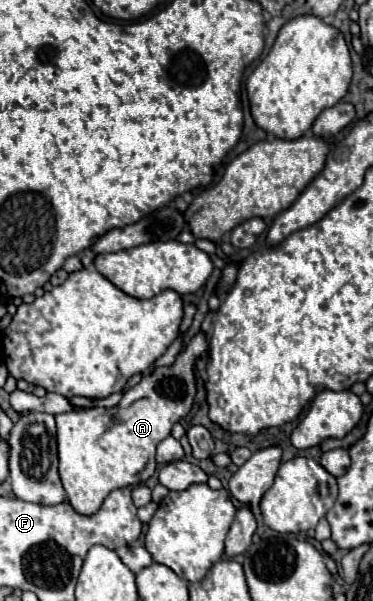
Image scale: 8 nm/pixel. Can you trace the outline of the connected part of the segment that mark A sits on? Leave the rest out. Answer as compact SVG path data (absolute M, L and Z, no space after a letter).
M198 333L184 353L180 353L172 367L160 367L152 375L142 377L142 381L134 387L130 387L120 403L116 407L90 407L86 411L70 411L56 415L58 425L58 457L60 457L60 479L62 487L66 491L68 503L74 507L80 515L94 515L106 495L114 489L128 487L128 485L142 485L146 483L154 471L156 471L156 445L170 435L170 429L176 421L180 421L192 407L194 395L196 395L196 383L194 383L194 363L198 357L202 357L208 349L206 337Z

